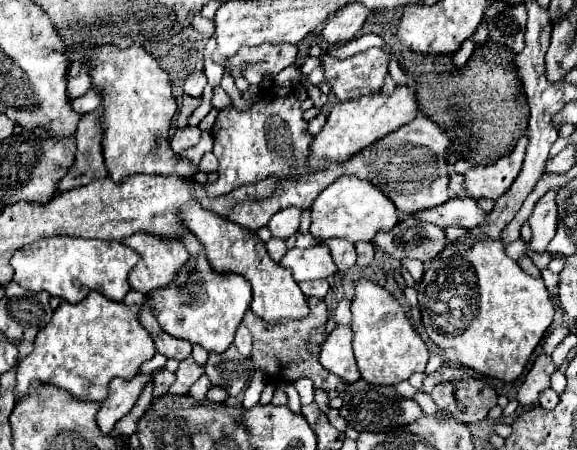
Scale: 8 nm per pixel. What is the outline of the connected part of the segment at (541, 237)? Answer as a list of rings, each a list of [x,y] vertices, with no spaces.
[[[548,191],[534,207],[528,223],[532,227],[532,239],[530,239],[530,247],[538,253],[542,253],[548,243],[552,241],[554,233],[556,233],[556,193]]]

